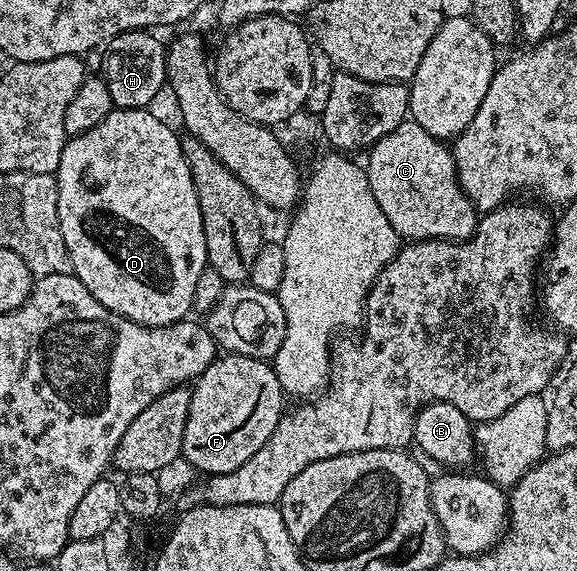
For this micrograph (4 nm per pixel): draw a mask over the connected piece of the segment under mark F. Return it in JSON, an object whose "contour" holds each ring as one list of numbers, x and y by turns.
{"contour":[[221,355,212,361,211,366,197,376,191,389,190,414,186,418,183,457,192,463,197,473,226,474,238,470,274,434,281,416,286,411,286,397,278,382,275,367,267,360,249,356]]}

